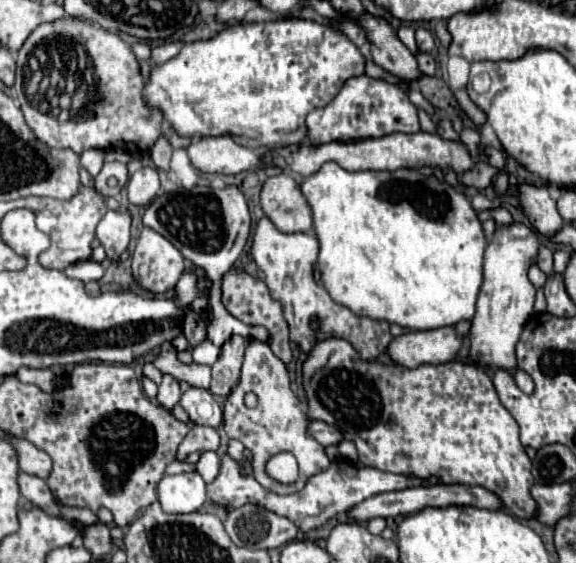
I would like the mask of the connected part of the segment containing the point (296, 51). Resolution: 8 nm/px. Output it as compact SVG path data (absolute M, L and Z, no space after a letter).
M300 18L232 24L212 40L186 44L176 58L156 66L144 86L144 100L160 108L180 136L230 136L254 150L292 146L306 140L306 114L326 106L348 78L364 74L364 66L362 52L328 24Z

